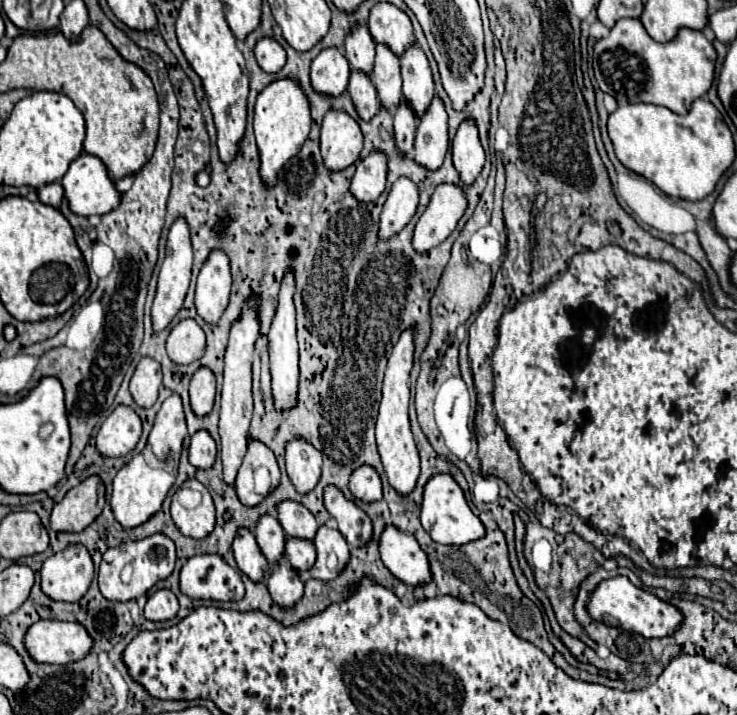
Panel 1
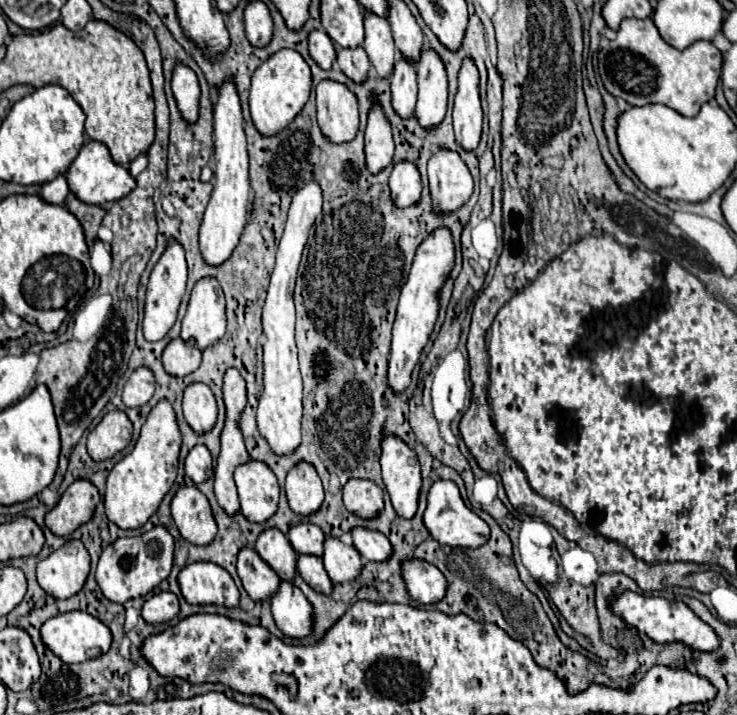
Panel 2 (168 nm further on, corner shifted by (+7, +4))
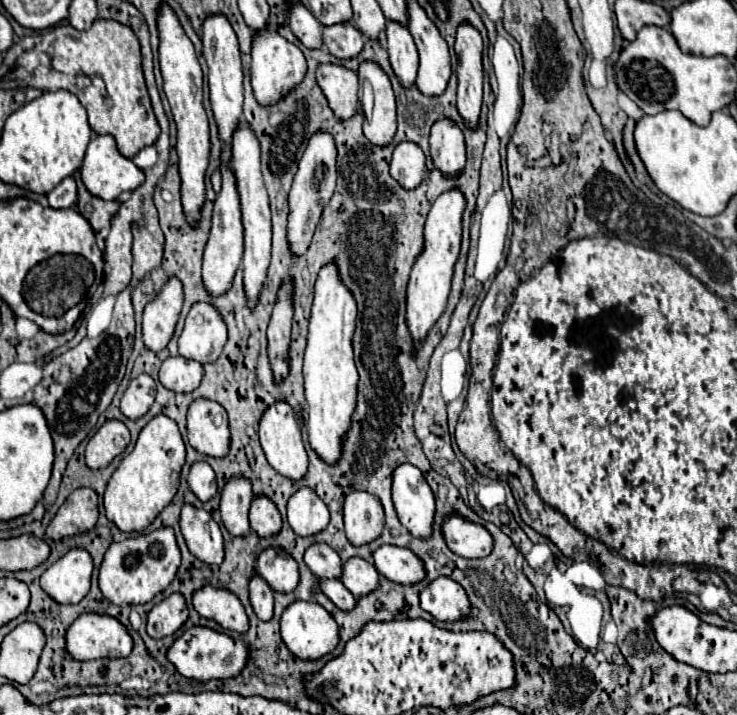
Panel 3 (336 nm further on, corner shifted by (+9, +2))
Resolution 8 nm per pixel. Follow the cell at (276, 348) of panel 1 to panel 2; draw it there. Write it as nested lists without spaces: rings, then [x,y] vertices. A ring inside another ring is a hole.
[[[311,180],[301,190],[293,194],[289,216],[285,224],[283,238],[279,242],[277,264],[271,274],[271,284],[267,290],[267,300],[263,308],[263,364],[265,364],[265,390],[259,400],[257,410],[257,428],[261,436],[267,440],[269,448],[277,456],[287,456],[295,452],[301,444],[301,374],[297,366],[297,346],[295,346],[295,306],[293,306],[293,290],[297,268],[303,256],[303,248],[309,238],[309,230],[315,224],[315,218],[321,214],[323,194],[317,180]]]

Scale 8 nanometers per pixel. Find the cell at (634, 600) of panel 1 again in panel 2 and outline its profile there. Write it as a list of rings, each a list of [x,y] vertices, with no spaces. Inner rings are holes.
[[[623,592],[613,598],[611,608],[627,624],[635,626],[639,632],[645,632],[657,644],[681,642],[687,648],[699,650],[699,652],[715,652],[719,648],[719,636],[685,602],[679,602],[679,600],[671,602],[661,596],[643,596],[643,594],[635,594],[635,592]]]

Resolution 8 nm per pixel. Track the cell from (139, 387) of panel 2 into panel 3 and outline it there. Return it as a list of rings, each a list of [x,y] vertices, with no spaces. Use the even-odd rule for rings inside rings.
[[[139,374],[129,382],[121,398],[121,412],[127,418],[137,420],[149,410],[153,400],[155,400],[155,380],[147,374]]]

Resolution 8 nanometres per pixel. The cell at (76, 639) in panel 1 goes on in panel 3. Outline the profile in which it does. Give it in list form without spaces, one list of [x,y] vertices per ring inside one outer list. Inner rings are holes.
[[[81,614],[65,632],[67,652],[75,660],[123,658],[133,650],[125,626],[111,616]]]

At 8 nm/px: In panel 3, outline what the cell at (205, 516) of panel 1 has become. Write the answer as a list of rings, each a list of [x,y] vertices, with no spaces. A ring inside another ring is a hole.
[[[183,504],[179,528],[191,554],[207,564],[223,562],[223,536],[219,524],[203,508]]]

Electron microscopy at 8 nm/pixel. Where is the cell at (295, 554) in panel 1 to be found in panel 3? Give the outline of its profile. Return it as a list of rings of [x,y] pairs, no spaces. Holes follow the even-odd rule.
[[[319,578],[317,580],[321,592],[341,610],[351,610],[355,606],[353,594],[337,580],[337,578]]]

